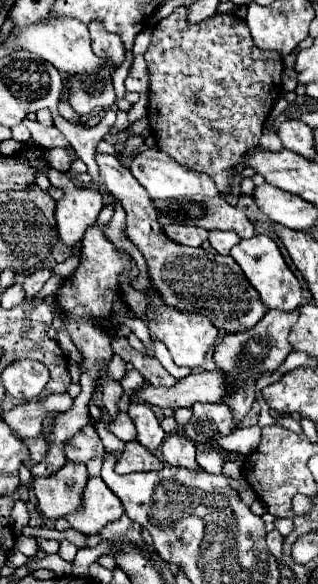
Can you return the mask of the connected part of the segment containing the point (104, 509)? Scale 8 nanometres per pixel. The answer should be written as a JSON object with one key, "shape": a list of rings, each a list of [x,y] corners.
{"shape":[[[90,476],[82,492],[82,504],[78,510],[66,516],[66,520],[74,530],[90,536],[90,532],[98,532],[98,528],[104,528],[110,520],[118,520],[122,514],[124,512],[118,496],[110,492],[100,476]]]}

